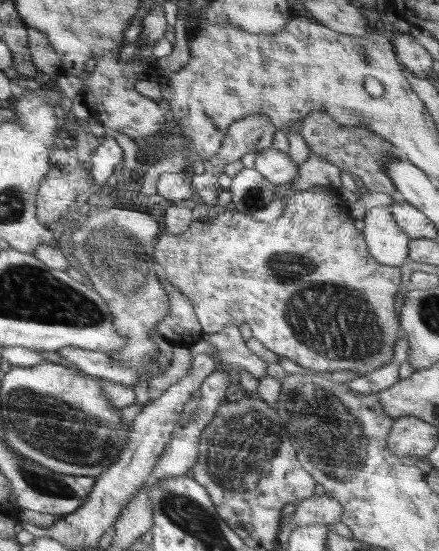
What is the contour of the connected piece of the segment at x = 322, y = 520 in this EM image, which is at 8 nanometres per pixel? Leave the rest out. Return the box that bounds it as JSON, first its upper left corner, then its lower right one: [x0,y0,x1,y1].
[292,493,342,526]

